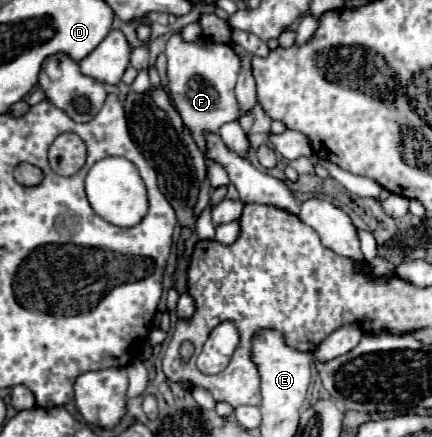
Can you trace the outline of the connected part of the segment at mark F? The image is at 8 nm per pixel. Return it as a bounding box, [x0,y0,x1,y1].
[167,33,241,151]

